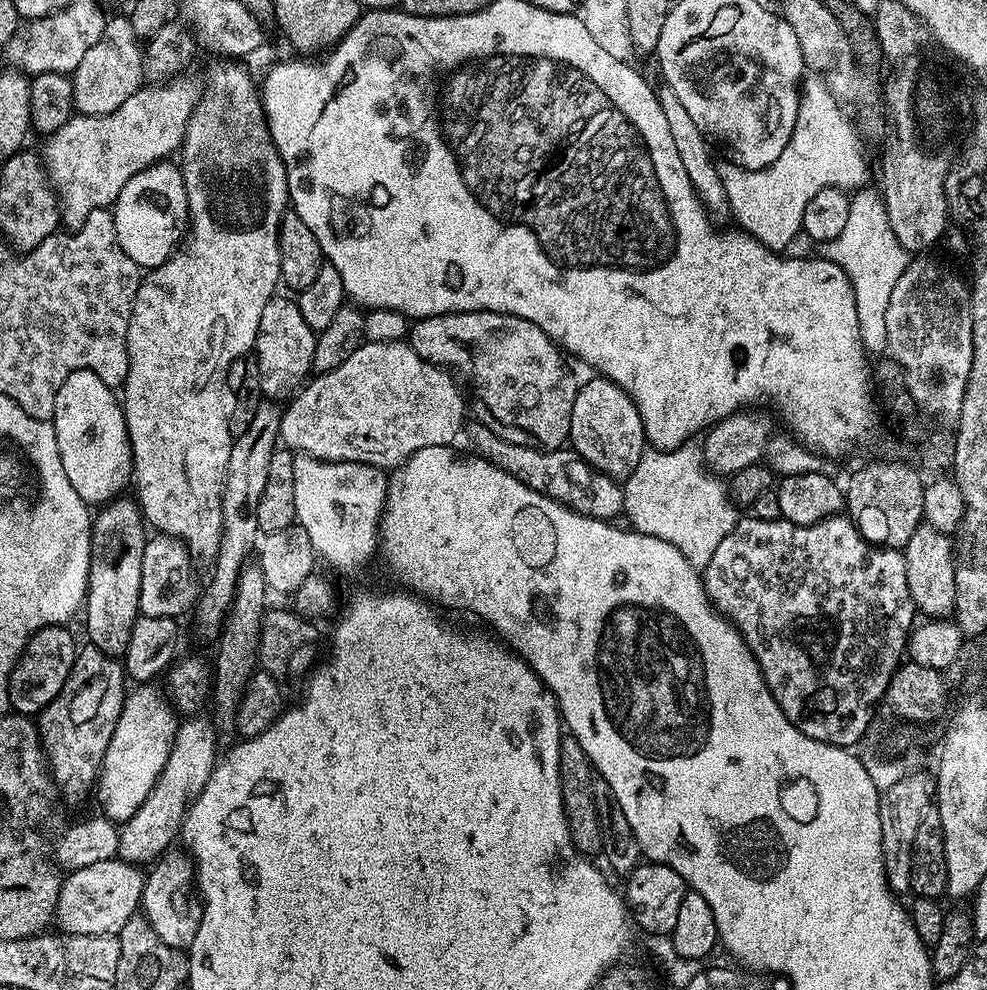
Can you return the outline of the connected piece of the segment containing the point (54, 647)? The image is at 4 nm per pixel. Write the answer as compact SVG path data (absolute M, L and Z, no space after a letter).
M51 624L30 637L8 683L8 702L13 713L35 717L50 702L54 702L54 698L58 698L58 690L62 690L62 686L66 686L66 678L70 678L78 651L78 643L70 629Z

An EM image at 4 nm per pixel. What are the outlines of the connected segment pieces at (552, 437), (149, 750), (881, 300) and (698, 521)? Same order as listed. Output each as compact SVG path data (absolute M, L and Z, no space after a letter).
M451 312L450 314L442 314L441 316L426 316L417 319L411 325L408 333L407 343L412 345L418 355L423 360L431 360L432 363L441 366L449 366L453 364L456 368L461 368L466 375L472 379L472 392L476 395L476 416L475 419L481 424L485 424L490 430L494 430L494 434L498 434L502 438L506 438L515 444L525 444L531 448L562 448L565 447L568 440L568 431L570 430L570 412L574 410L574 398L576 397L576 389L578 380L568 373L568 368L564 365L565 357L562 355L561 349L555 340L552 340L539 328L534 322L523 320L517 316L506 316L502 312Z
M144 682L125 695L122 714L118 726L114 726L114 738L110 738L110 746L106 746L106 758L94 788L99 811L118 826L134 818L138 806L146 802L146 794L154 790L154 782L158 782L158 774L162 774L162 766L166 766L166 758L170 758L176 737L178 713L161 689L159 692L152 687L156 686Z
M872 186L855 189L851 193L852 209L846 218L846 226L838 238L823 241L823 259L834 262L850 278L854 298L858 306L858 330L864 344L865 353L883 353L886 342L886 306L890 306L890 294L894 294L894 285L906 270L910 262L910 253L894 238L890 230L890 218L886 214L884 197Z
M689 442L667 451L645 449L638 466L623 481L623 515L632 522L631 527L635 531L662 538L681 550L682 556L692 566L702 570L709 564L719 543L736 527L738 510L729 498L727 483L705 463L701 447L694 445L695 443Z

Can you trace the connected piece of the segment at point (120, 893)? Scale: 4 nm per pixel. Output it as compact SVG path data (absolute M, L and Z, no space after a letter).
M119 858L106 862L94 862L94 866L73 868L63 877L55 919L60 919L59 931L64 934L90 934L114 936L122 926L137 915L140 896L144 893L145 873L135 864Z

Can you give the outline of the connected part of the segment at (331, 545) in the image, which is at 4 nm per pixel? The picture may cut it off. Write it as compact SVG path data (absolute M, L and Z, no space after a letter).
M303 454L294 462L294 506L296 523L306 530L317 557L332 568L344 572L347 568L360 568L371 556L378 552L380 516L384 513L384 503L388 493L388 476L381 469L358 462L338 462L337 460L316 460Z

